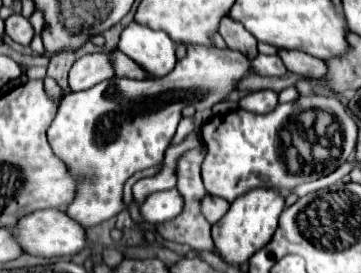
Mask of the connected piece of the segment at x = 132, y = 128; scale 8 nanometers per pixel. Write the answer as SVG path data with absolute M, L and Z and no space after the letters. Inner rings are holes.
M190 46L186 58L164 78L110 78L94 88L64 96L58 114L48 128L48 142L54 154L66 164L72 178L78 180L76 198L66 214L84 230L120 214L124 210L124 182L134 172L164 160L164 150L174 138L182 108L190 104L196 112L202 112L222 102L234 92L234 86L246 78L246 66L250 64L258 76L286 74L286 66L278 56L258 54L258 58L248 60L236 50Z

